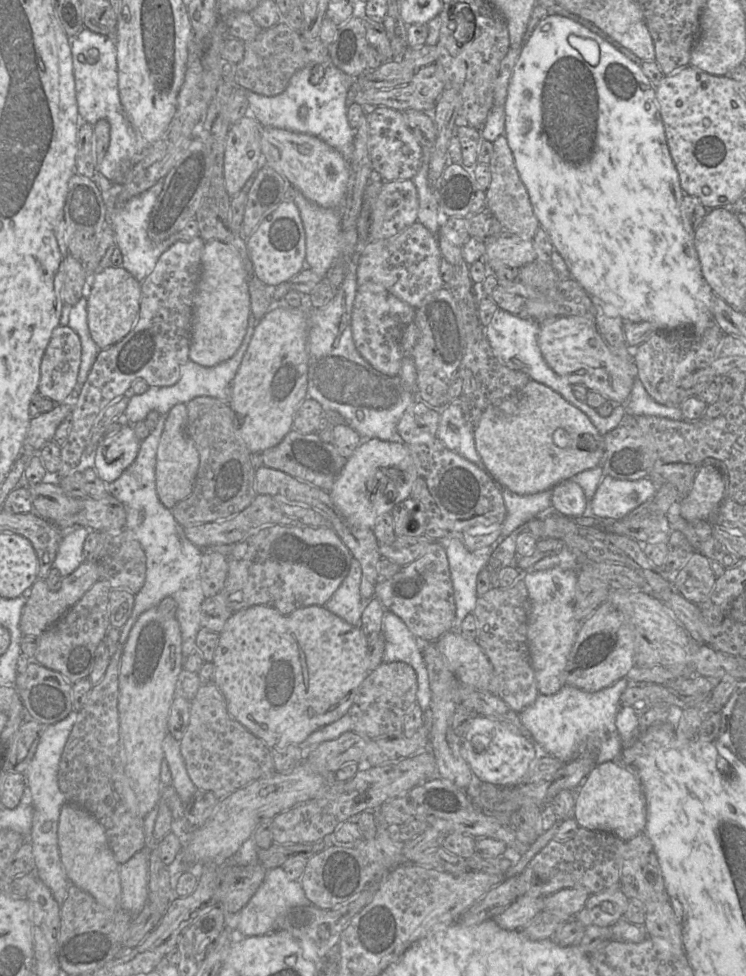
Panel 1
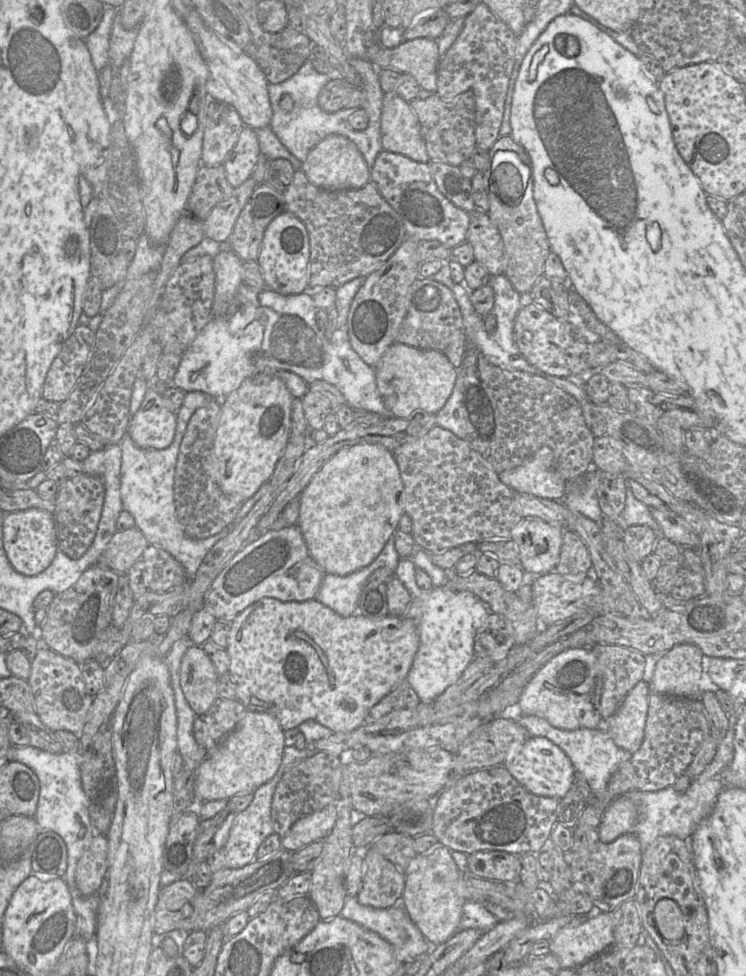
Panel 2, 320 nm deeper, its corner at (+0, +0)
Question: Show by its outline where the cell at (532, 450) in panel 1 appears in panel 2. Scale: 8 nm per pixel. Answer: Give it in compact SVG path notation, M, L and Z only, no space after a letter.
M542 446L521 465L498 473L498 477L515 493L556 501L564 496L566 481L555 471L553 451L548 446Z

